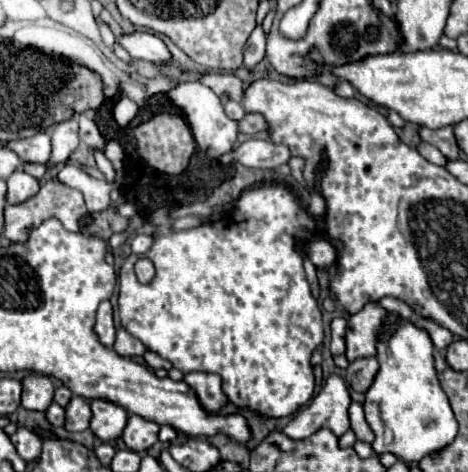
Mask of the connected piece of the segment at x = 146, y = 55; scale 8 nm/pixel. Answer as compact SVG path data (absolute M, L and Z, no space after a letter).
M133 32L133 34L121 36L119 42L129 52L129 56L141 58L141 60L149 60L155 66L161 66L161 64L165 64L165 62L171 60L169 48L155 34L149 34L149 32Z

